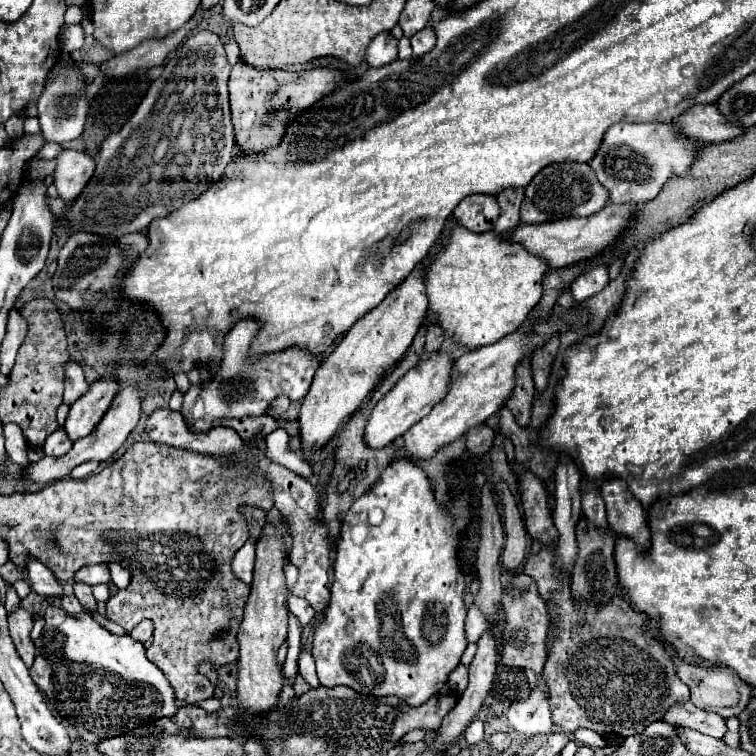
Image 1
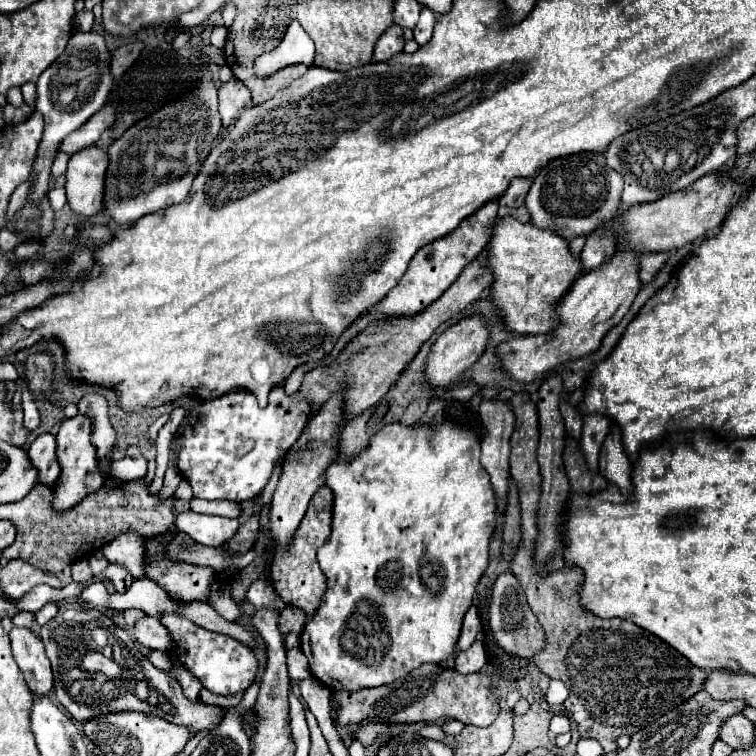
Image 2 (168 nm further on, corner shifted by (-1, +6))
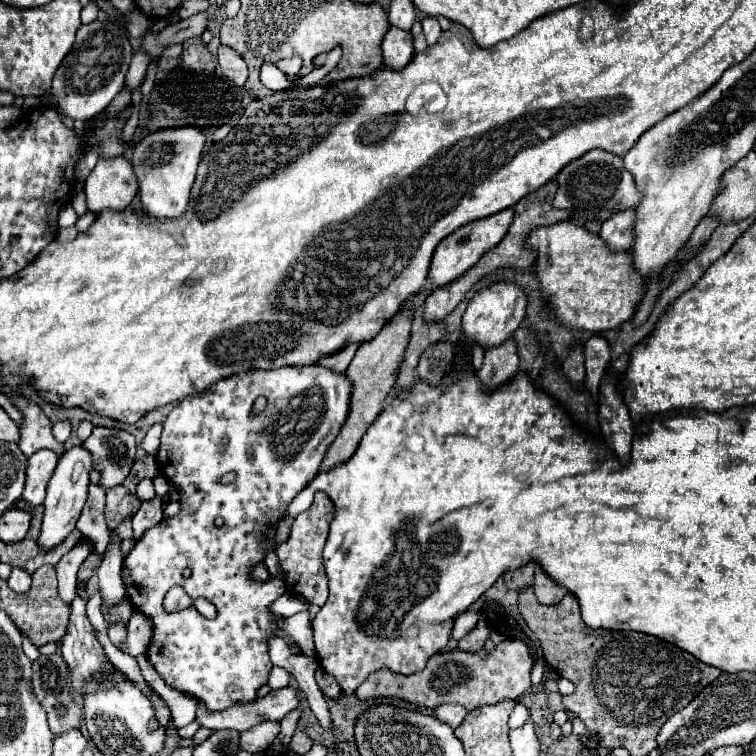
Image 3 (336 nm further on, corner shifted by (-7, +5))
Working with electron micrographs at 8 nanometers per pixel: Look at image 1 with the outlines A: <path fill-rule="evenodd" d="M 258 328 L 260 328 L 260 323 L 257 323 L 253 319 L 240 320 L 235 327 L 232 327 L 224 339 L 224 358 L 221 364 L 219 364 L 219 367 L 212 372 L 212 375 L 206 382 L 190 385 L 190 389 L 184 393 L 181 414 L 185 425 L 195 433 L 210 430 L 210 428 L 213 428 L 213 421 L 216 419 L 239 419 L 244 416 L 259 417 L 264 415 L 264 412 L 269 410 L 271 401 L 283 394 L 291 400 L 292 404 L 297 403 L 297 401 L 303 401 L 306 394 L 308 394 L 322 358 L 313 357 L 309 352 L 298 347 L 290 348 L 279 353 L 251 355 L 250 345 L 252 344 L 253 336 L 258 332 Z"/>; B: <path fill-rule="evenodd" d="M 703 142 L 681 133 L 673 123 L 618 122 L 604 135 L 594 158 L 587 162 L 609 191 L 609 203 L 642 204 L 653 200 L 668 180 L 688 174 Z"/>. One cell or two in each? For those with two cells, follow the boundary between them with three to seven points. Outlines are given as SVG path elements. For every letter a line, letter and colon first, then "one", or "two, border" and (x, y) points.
A: one
B: one

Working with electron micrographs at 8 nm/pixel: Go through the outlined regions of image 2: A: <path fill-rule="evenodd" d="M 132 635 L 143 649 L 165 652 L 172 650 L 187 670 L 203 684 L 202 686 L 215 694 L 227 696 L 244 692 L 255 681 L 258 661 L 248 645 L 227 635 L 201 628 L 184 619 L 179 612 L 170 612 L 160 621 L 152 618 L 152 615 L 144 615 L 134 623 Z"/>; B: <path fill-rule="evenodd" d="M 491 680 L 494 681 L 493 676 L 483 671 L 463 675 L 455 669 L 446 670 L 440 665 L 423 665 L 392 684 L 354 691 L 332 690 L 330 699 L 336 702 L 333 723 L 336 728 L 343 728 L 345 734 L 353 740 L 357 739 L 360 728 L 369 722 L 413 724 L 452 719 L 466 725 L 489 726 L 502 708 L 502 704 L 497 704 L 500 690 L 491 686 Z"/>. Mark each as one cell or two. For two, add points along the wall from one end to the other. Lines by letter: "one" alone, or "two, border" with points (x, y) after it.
A: two, border (160, 621), (173, 638), (174, 644), (172, 649)
B: one

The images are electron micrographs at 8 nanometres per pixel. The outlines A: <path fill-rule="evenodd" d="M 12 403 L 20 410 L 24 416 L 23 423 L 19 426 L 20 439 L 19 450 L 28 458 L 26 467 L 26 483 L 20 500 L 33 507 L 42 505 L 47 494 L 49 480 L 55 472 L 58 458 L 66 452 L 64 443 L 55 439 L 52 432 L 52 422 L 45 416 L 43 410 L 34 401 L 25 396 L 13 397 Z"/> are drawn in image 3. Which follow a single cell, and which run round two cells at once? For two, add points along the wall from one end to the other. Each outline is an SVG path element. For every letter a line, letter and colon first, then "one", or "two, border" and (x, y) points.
A: two, border (58, 457), (51, 450), (42, 448), (28, 458)

